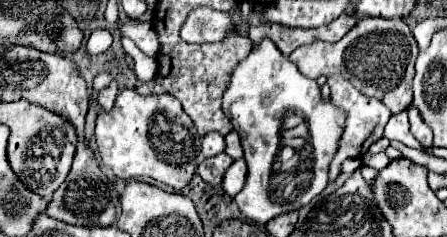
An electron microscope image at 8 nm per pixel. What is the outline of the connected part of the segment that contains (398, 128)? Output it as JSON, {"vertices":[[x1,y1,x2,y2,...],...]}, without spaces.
{"vertices":[[402,111,398,115,392,115,388,119,388,123,384,127,384,137,386,139,396,139,396,141,400,141,400,143,404,143,408,147,416,147,416,149,424,151,424,147,412,137,412,133,408,129,408,115,406,115,406,111]]}

